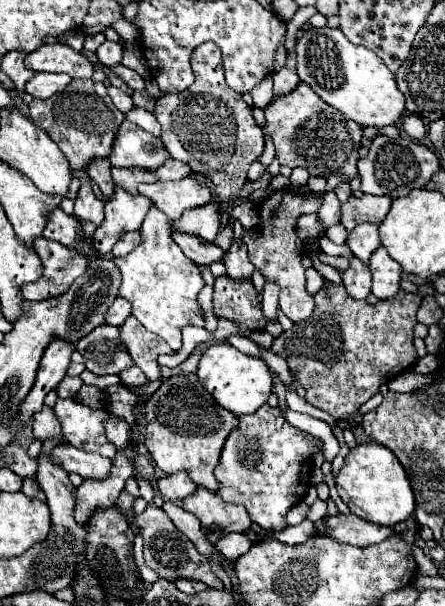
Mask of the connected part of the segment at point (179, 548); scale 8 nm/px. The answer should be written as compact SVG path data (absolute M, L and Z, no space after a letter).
M149 505L141 515L135 515L133 519L135 527L139 527L139 533L143 537L145 543L145 563L157 571L163 579L167 581L175 581L175 579L199 579L203 581L207 587L213 589L223 589L221 579L211 571L209 561L195 549L195 545L171 523L171 519L167 517L167 513L163 509L157 509L155 505Z

